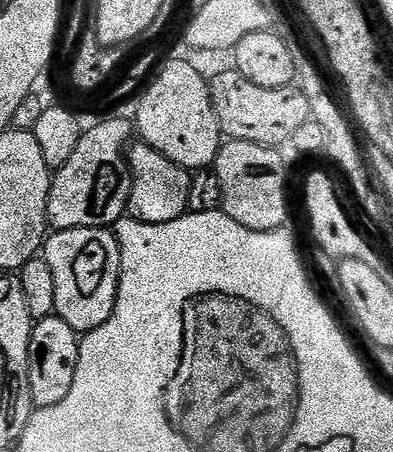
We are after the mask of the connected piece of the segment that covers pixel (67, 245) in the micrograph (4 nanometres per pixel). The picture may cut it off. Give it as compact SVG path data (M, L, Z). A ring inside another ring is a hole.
M71 228L53 230L43 243L43 257L55 279L55 314L67 320L79 336L107 324L119 292L121 246L112 229Z

